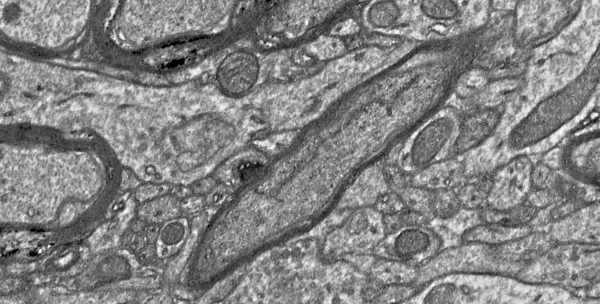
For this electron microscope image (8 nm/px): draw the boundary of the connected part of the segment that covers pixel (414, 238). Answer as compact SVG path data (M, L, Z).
M402 225L372 251L378 259L420 266L440 251L440 238L426 225Z

